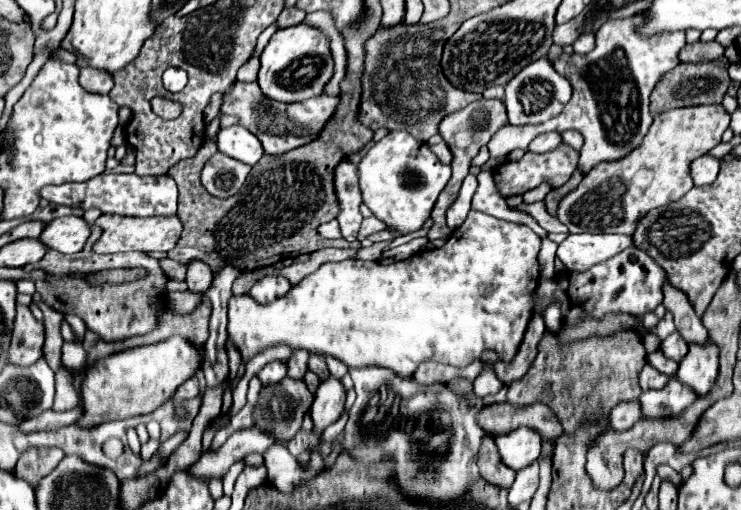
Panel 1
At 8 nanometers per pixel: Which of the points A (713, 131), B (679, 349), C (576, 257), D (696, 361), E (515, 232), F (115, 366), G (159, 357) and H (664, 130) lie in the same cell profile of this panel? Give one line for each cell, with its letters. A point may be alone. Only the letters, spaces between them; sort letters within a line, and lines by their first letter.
A H
B
C
D
E
F G

